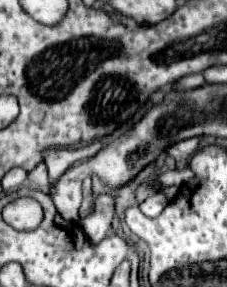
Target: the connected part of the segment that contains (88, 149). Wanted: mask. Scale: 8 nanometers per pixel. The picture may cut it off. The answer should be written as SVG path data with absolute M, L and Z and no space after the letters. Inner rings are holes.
M94 141L94 143L72 147L72 149L56 149L56 147L46 149L44 151L44 163L48 167L48 177L50 177L50 197L54 197L56 181L62 177L62 173L68 167L72 167L72 163L92 157L100 147L102 147L102 141Z

